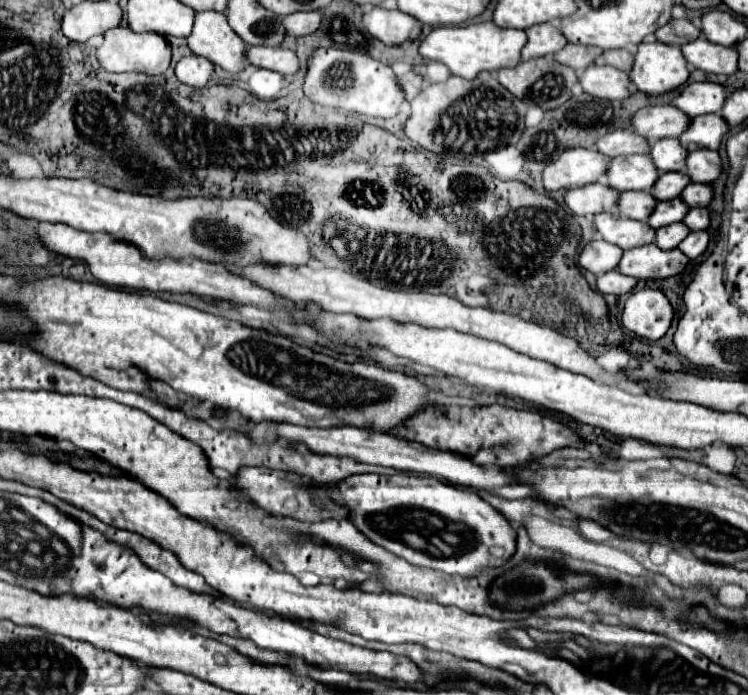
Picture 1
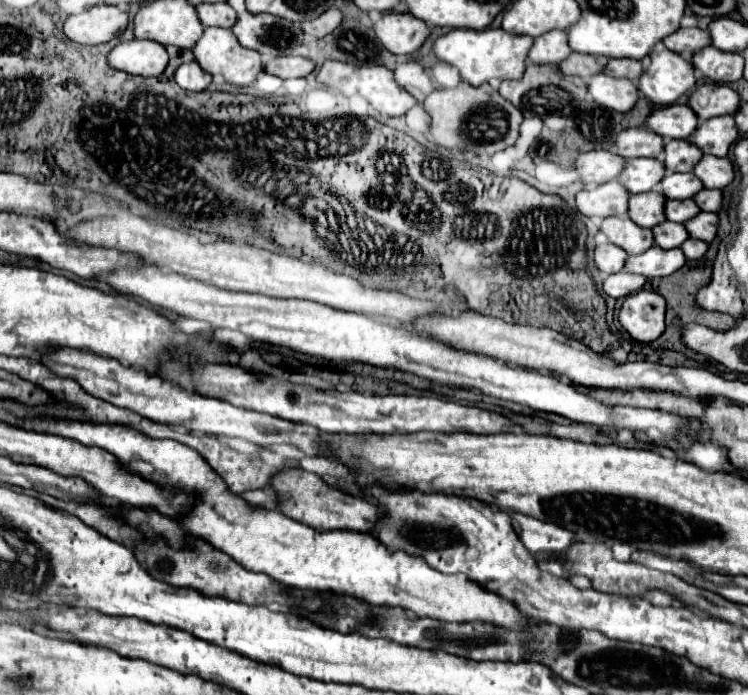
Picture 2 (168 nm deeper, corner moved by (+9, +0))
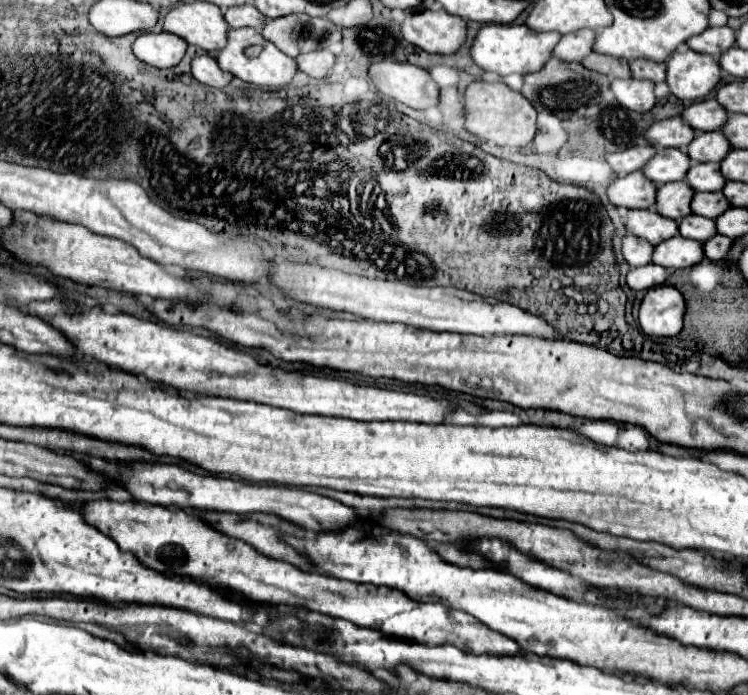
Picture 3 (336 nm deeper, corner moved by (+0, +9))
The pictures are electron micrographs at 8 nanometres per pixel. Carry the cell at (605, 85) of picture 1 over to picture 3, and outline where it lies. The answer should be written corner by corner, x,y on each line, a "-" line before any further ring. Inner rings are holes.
611,80
611,90
615,98
633,112
649,112
655,106
655,94
653,94
653,82
651,80

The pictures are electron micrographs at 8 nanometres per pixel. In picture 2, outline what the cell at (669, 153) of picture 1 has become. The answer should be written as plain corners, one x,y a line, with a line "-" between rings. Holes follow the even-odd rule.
668,139
664,147
664,165
668,171
678,171
678,173
688,173
696,167
696,161
700,161
704,153
696,149
686,139

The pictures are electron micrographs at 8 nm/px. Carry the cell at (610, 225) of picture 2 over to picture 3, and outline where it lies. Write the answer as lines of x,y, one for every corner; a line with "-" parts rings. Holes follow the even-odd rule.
629,210
625,228
629,234
649,240
649,244
653,244
653,246
657,246
659,242
677,234
675,220
663,218
661,214
651,212
651,210

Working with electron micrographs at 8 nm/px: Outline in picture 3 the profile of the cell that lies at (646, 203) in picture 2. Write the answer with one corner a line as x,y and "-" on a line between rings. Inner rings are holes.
685,180
667,182
667,184
657,186
655,210
657,210
657,214
677,222
689,214
691,198
693,198
693,190
689,188
689,184
685,184

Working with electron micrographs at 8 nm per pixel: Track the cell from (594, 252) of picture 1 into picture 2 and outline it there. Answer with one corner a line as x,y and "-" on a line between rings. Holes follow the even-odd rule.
598,245
596,253
594,253
596,265
604,275
612,275
624,269
624,261
628,259
628,253
624,253
624,249
620,249
618,245

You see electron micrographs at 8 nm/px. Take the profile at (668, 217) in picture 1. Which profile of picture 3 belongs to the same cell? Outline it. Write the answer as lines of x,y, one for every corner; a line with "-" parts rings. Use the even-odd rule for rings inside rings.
695,192
691,200
691,212
705,216
705,218
715,218
725,208
731,208
731,204
721,196
721,192

